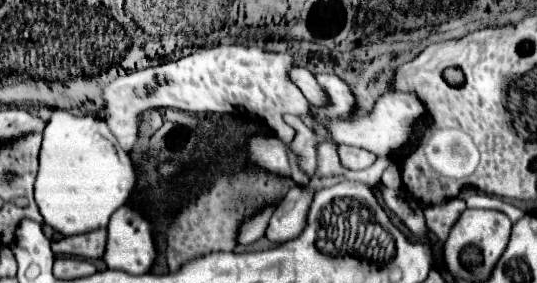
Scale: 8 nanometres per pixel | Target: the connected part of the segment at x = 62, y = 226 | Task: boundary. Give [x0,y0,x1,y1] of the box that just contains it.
[34,110,137,236]

